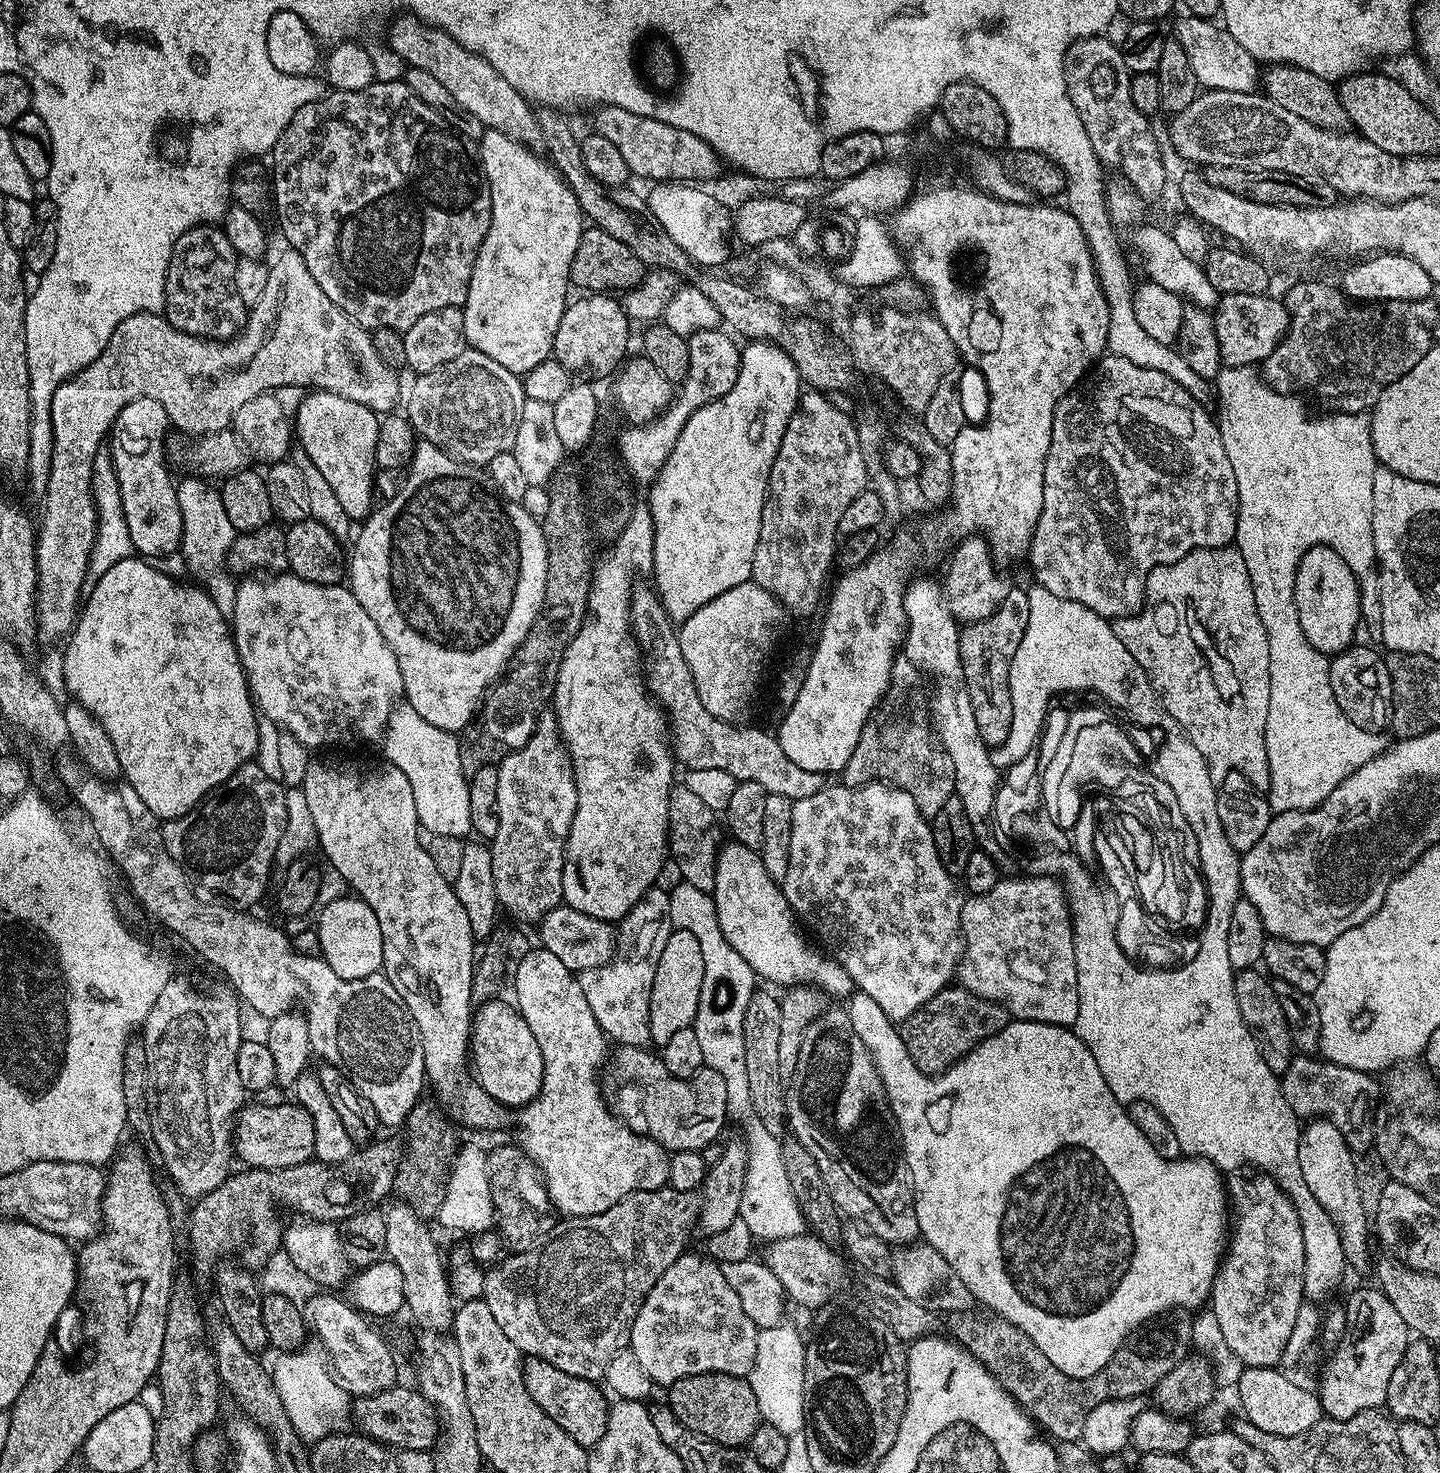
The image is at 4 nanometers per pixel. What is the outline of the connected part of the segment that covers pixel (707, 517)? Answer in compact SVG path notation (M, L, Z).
M752 342L747 347L740 353L738 382L725 396L711 400L688 419L660 475L649 487L646 507L656 535L651 575L656 576L654 591L673 622L683 622L694 610L702 610L710 598L751 581L770 470L788 419L800 404L802 381L790 357L777 344Z

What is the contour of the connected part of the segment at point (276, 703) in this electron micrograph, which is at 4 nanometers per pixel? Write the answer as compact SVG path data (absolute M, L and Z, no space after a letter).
M252 574L241 579L236 585L234 598L234 614L230 617L232 635L236 638L236 649L248 679L248 690L259 711L268 719L272 719L278 728L297 739L309 750L324 748L327 744L336 744L339 740L348 740L353 736L356 740L376 740L383 737L384 729L388 727L390 714L401 703L404 695L402 670L398 670L398 658L394 658L394 650L382 638L382 630L374 626L374 618L362 610L362 602L354 598L351 587L335 584L322 586L314 582L306 582L291 574Z

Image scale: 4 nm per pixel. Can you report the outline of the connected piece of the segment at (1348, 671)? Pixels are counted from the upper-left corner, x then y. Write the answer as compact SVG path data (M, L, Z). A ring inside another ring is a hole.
M1353 646L1335 653L1331 657L1330 686L1336 699L1336 706L1342 710L1354 726L1362 726L1362 730L1383 733L1389 727L1391 714L1391 680L1387 672L1385 657L1372 648Z

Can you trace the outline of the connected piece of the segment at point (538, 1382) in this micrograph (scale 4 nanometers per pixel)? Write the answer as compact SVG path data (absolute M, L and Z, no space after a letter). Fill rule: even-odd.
M529 1356L523 1361L523 1366L530 1398L534 1398L534 1402L538 1402L538 1406L542 1406L542 1410L546 1410L546 1414L554 1418L554 1422L558 1422L558 1426L574 1438L574 1442L581 1444L585 1450L595 1448L602 1434L606 1434L610 1400L605 1389L589 1377L574 1378L574 1374L566 1374L566 1370L558 1370L558 1366L550 1366L550 1362L542 1358Z

